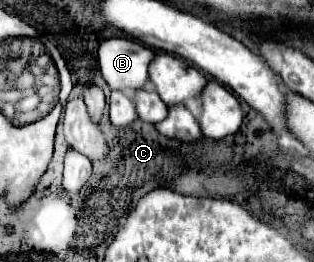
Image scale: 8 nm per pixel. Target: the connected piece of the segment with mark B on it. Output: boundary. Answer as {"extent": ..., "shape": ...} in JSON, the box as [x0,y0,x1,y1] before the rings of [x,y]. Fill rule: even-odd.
{"extent":[99,38,155,90],"shape":[[[109,38],[101,44],[99,58],[99,70],[105,82],[111,86],[111,90],[141,90],[149,84],[149,64],[155,58],[155,52],[151,48],[129,38]]]}

